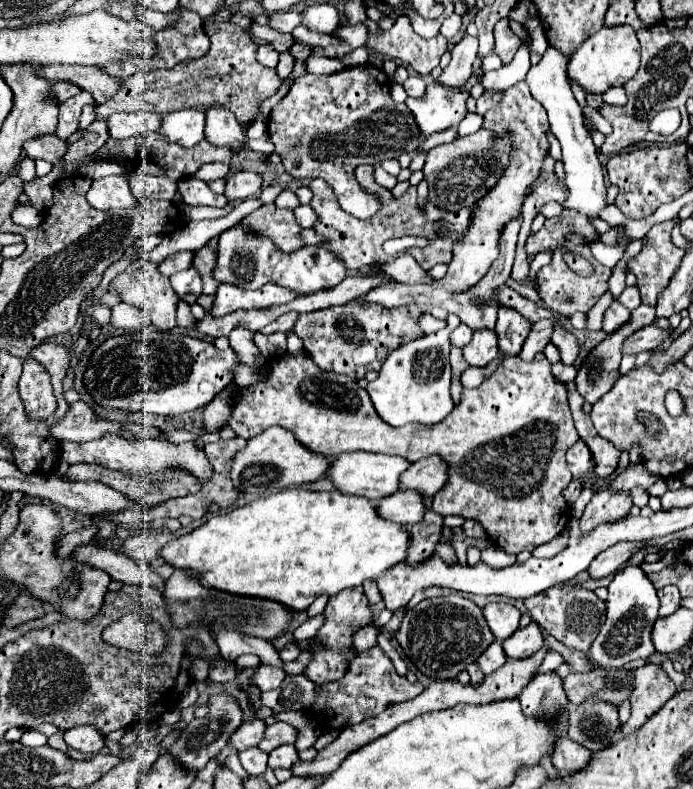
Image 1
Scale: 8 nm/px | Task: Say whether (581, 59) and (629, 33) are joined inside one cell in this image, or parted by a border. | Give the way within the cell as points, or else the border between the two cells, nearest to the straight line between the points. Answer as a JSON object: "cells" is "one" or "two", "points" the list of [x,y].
{"cells":"one","points":[[590,56]]}

